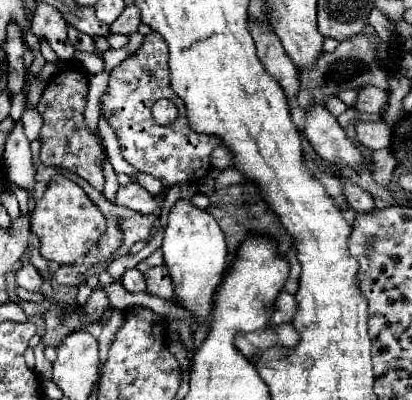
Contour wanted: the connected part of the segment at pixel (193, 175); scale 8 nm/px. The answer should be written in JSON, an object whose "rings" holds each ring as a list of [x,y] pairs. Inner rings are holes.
{"rings":[[[149,33],[135,55],[121,61],[109,77],[107,91],[103,95],[103,109],[109,125],[115,129],[123,157],[139,171],[157,177],[163,189],[155,195],[159,207],[165,203],[165,195],[179,183],[197,183],[211,171],[211,151],[221,145],[217,135],[197,133],[187,119],[185,103],[169,85],[169,49],[159,33]],[[159,99],[171,99],[179,107],[179,117],[171,127],[161,127],[151,115],[151,107]]]}

